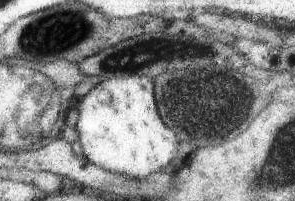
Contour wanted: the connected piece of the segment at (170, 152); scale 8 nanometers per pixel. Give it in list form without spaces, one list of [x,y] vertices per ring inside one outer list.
[[[144,75],[111,78],[100,81],[87,94],[73,102],[79,116],[74,130],[81,143],[81,154],[89,163],[104,170],[125,175],[131,179],[143,179],[159,171],[177,156],[174,133],[163,125],[155,108],[154,80]]]

